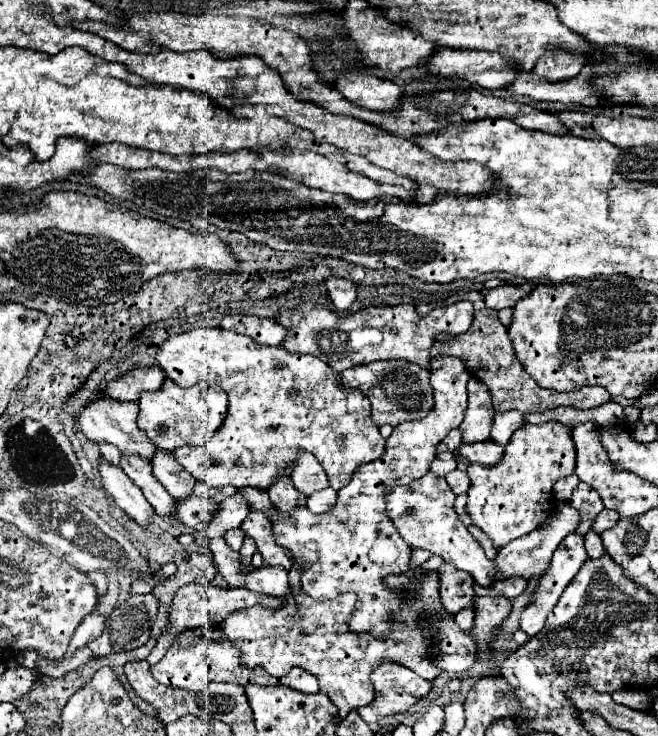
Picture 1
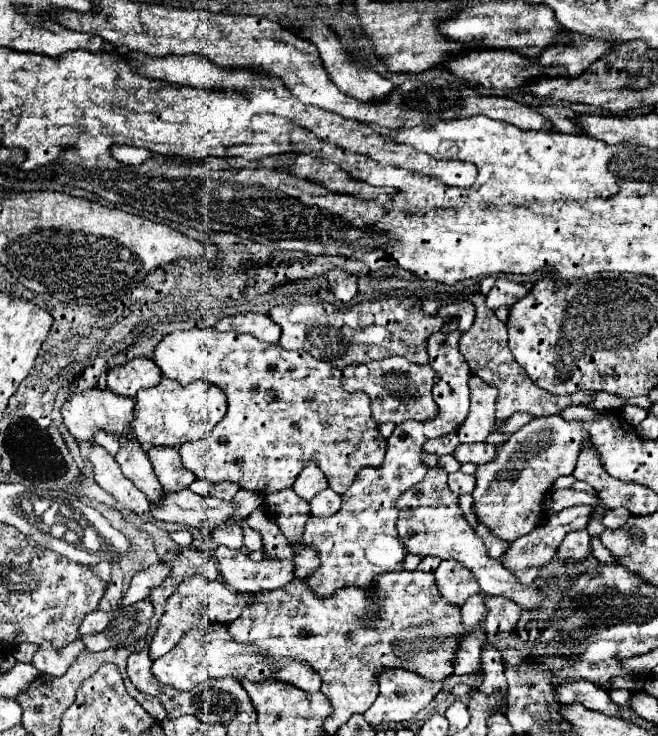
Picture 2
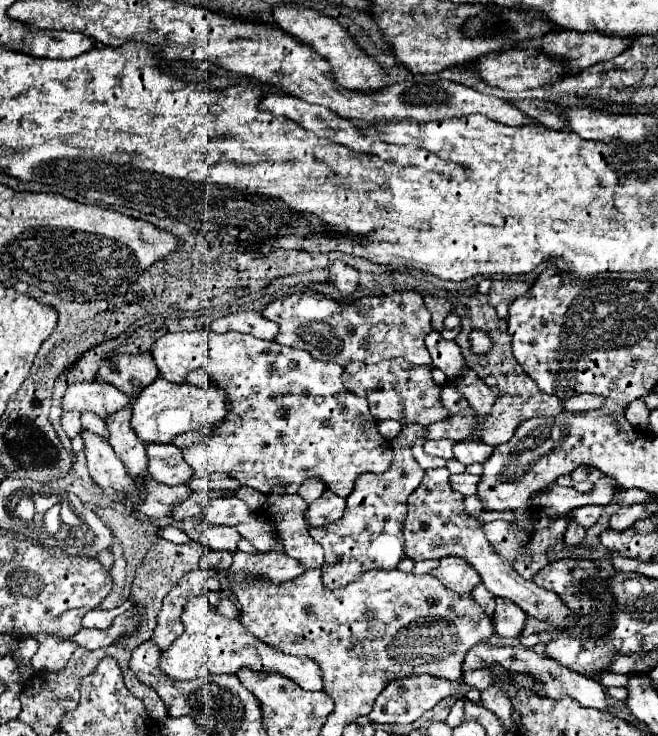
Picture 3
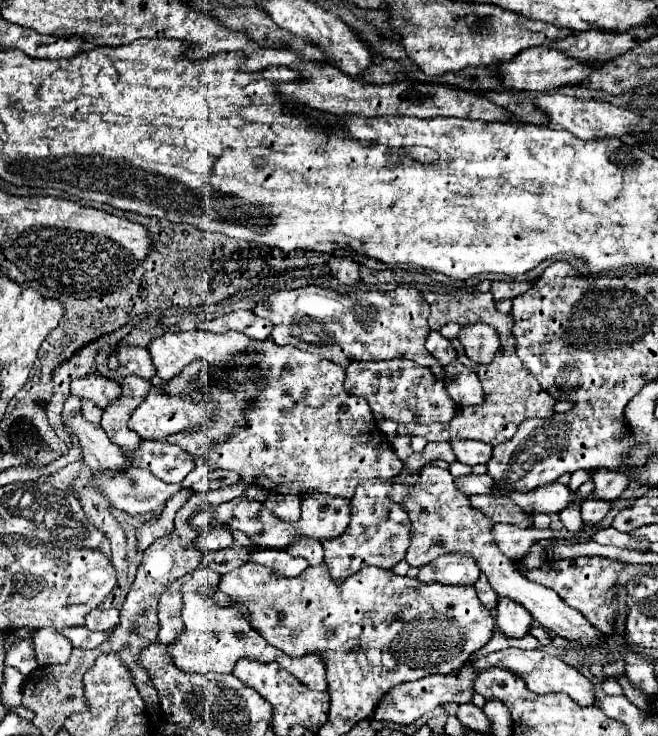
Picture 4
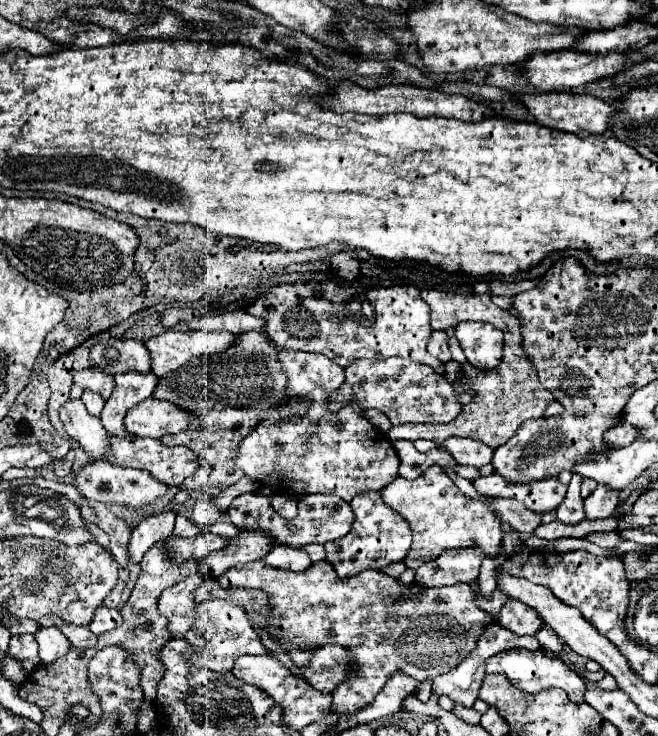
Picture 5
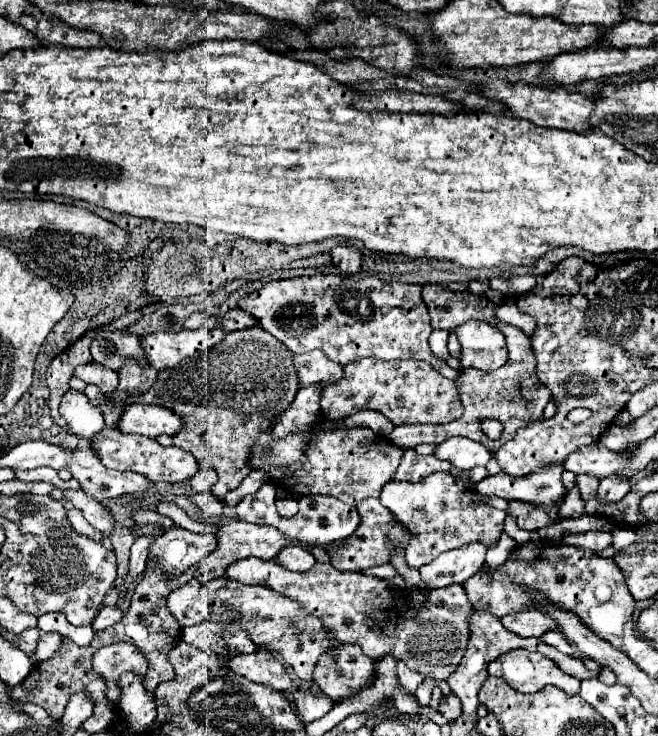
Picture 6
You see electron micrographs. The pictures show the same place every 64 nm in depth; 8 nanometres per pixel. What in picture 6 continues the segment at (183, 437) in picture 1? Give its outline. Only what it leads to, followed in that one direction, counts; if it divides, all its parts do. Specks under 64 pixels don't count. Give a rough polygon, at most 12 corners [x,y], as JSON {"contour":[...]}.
{"contour":[[156,404],[126,406],[120,432],[176,434],[180,416]]}

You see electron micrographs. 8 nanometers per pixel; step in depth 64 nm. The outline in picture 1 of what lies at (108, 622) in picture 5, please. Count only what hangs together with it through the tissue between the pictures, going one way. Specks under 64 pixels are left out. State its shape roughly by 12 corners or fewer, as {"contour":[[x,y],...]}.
{"contour":[[88,614],[74,632],[66,656],[102,634],[108,616]]}

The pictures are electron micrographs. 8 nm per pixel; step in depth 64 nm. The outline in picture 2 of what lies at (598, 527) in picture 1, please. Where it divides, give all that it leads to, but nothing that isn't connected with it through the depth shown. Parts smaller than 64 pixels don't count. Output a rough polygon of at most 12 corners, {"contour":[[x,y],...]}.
{"contour":[[626,508],[608,510],[602,518],[606,528],[620,528],[632,518]]}

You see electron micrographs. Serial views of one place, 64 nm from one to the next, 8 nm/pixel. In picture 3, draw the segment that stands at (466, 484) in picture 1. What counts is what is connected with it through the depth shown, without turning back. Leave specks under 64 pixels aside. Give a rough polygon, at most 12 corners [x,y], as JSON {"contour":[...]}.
{"contour":[[450,476],[450,486],[464,496],[478,492],[480,476]]}

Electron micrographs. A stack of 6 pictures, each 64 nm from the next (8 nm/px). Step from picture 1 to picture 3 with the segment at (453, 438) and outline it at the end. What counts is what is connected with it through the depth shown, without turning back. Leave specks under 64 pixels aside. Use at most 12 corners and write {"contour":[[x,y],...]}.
{"contour":[[426,440],[424,452],[450,460],[452,440]]}

